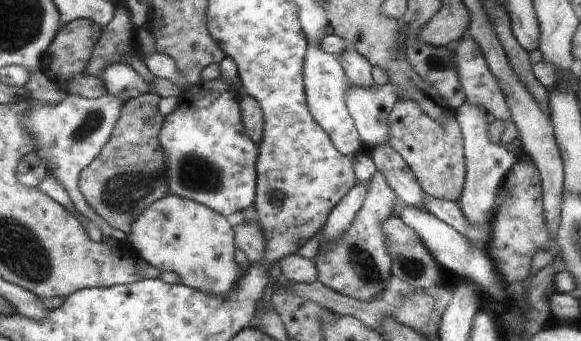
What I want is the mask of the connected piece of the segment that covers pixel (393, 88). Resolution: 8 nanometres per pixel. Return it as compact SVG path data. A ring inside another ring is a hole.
M391 81L370 87L354 86L347 94L349 112L369 150L376 144L387 143L388 118L399 98L400 86Z

